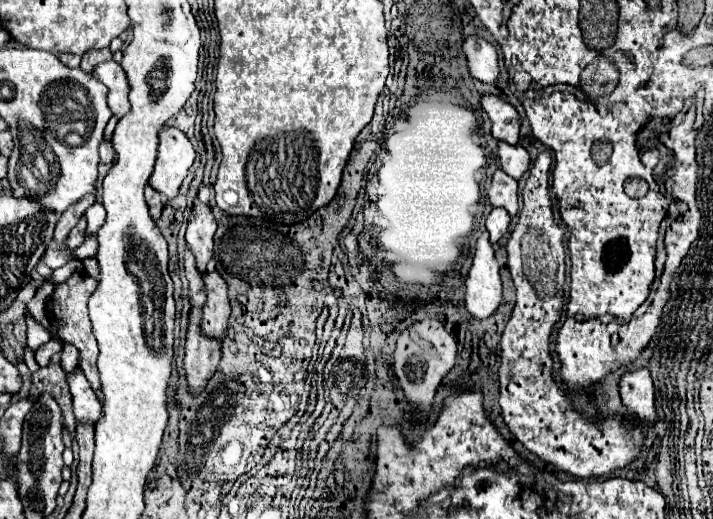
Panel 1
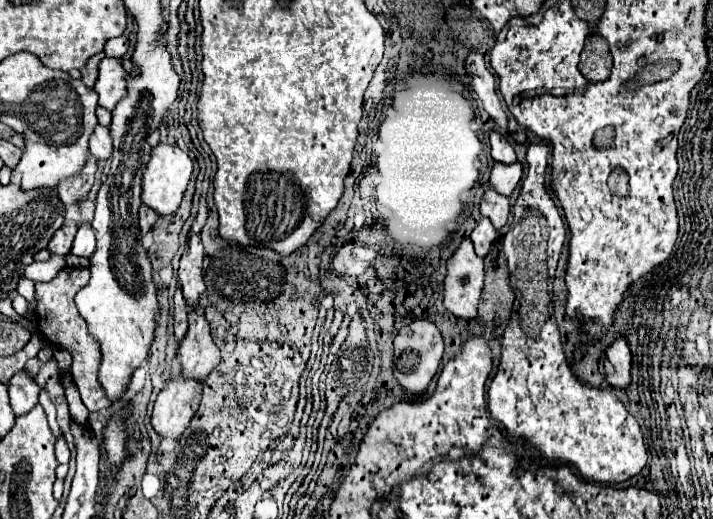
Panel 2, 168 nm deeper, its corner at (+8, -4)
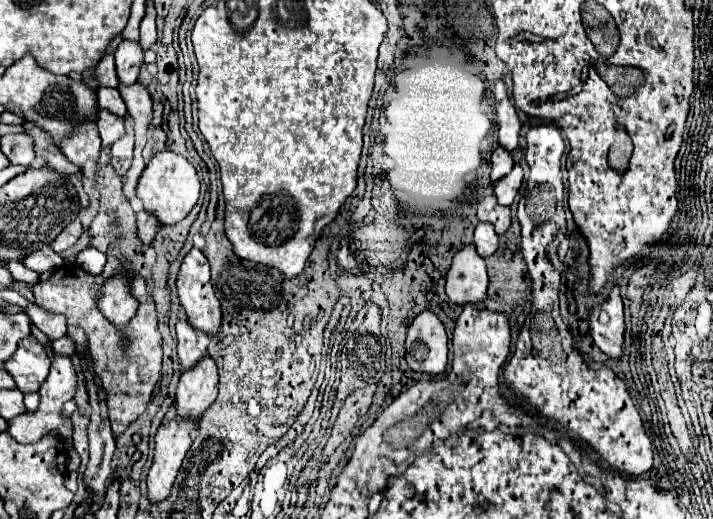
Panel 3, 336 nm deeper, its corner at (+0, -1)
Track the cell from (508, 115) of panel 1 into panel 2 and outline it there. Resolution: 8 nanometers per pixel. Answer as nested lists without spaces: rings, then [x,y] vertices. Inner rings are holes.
[[[496,130],[490,132],[490,146],[492,146],[492,158],[494,160],[504,162],[504,164],[514,164],[516,152],[514,152],[512,144],[502,134],[498,134]]]

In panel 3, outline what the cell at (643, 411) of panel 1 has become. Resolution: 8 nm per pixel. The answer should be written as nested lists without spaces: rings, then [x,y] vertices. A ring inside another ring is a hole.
[[[618,285],[612,287],[606,301],[590,311],[590,335],[608,357],[618,359],[624,345],[624,307]]]

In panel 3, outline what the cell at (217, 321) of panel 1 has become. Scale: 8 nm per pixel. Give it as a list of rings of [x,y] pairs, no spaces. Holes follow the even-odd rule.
[[[204,355],[192,373],[182,373],[176,391],[176,415],[198,423],[204,409],[208,409],[218,395],[218,371],[214,361]]]

